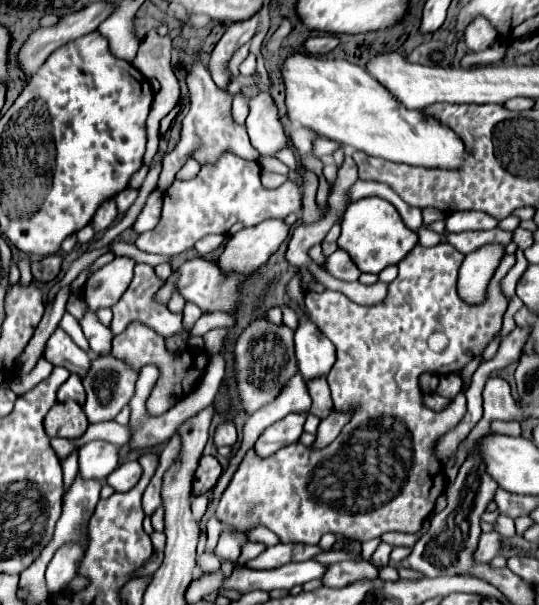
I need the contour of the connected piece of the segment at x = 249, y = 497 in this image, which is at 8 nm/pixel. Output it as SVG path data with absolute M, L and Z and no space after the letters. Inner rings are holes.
M441 242L433 248L417 244L399 262L399 276L389 284L385 302L377 306L359 306L335 290L305 294L307 314L337 348L335 368L327 374L334 409L351 410L351 420L337 440L323 450L309 450L299 442L285 446L269 458L257 458L255 452L249 450L217 504L215 516L223 524L233 526L237 532L247 532L263 524L273 530L281 542L301 544L319 544L321 536L327 532L367 542L385 532L415 534L423 528L423 522L433 512L435 500L445 490L445 474L435 456L435 446L441 436L463 420L467 414L467 400L460 392L441 412L427 408L423 404L425 392L419 388L419 362L423 362L423 372L452 373L462 370L473 358L483 356L489 342L501 330L501 318L507 310L507 300L499 290L499 282L515 264L515 254L505 254L489 280L485 300L481 304L467 304L457 292L457 276L463 258L465 254L449 242ZM433 332L443 332L449 338L449 346L441 354L429 350L427 340Z

